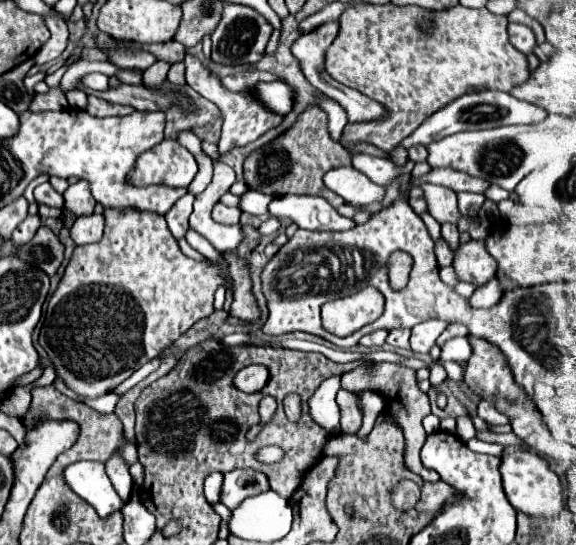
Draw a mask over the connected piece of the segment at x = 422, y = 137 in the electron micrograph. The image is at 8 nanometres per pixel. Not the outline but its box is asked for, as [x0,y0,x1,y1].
[402,91,546,149]

